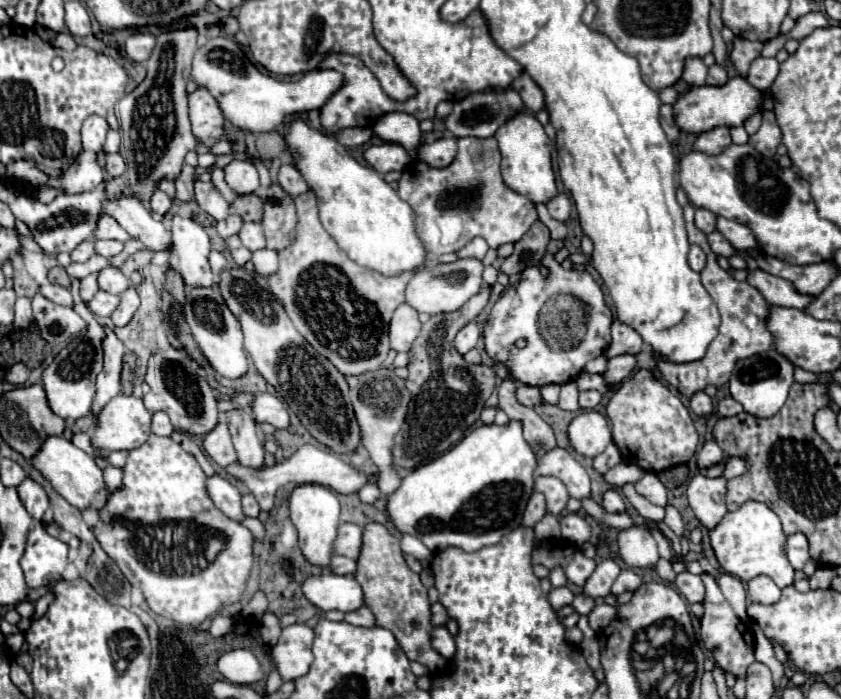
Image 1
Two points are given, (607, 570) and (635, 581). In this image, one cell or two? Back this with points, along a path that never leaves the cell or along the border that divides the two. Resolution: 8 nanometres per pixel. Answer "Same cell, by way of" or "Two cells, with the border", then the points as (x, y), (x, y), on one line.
Two cells, with the border (611, 594), (612, 585), (614, 584), (614, 581), (618, 578), (618, 575), (620, 574), (621, 570)

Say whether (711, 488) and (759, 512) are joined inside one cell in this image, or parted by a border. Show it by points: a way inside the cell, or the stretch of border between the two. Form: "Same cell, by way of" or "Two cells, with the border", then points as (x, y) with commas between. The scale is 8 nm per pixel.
Two cells, with the border (709, 530), (716, 527), (716, 525), (720, 523), (720, 521), (724, 518), (724, 515), (729, 510)

